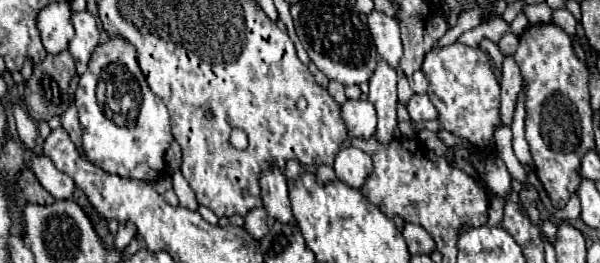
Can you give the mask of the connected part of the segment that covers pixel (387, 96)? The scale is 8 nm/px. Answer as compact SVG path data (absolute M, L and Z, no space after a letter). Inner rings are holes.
M378 62L378 68L374 70L370 78L370 92L368 102L374 104L378 112L378 128L376 128L376 140L382 140L382 144L390 144L394 138L394 130L398 126L396 122L396 82L398 72L388 66L386 62Z

